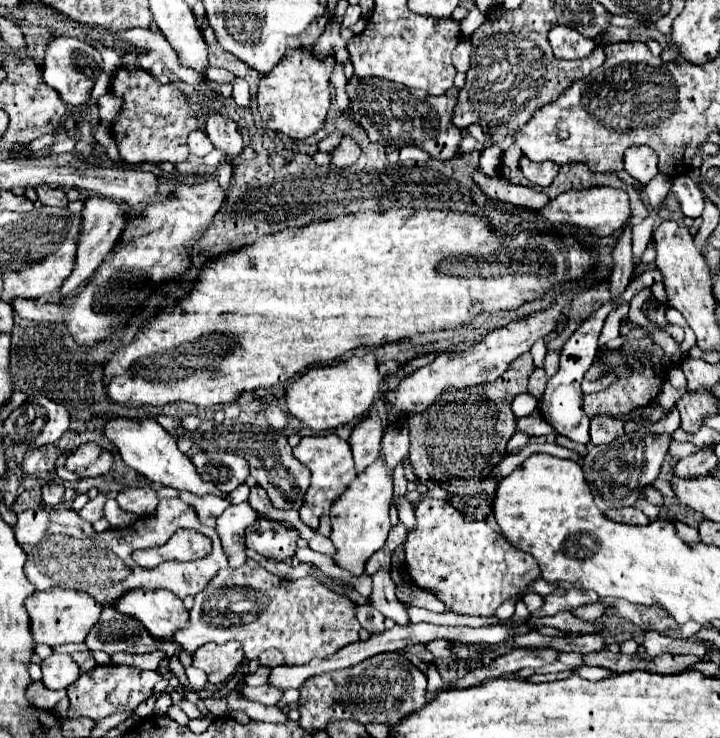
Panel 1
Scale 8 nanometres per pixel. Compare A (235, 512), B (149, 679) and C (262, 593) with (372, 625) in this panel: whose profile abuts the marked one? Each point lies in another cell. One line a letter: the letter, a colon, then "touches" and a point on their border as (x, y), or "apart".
A: apart
B: apart
C: touches (356, 617)

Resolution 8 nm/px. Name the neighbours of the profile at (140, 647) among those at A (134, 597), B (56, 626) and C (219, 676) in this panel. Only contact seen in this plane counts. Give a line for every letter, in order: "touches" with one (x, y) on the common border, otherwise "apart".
A: touches (134, 619)
B: touches (94, 624)
C: apart

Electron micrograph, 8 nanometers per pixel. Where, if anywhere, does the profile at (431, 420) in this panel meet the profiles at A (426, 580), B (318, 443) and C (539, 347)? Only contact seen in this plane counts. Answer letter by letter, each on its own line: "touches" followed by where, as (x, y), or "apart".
A: touches (463, 513)
B: apart
C: touches (532, 359)

